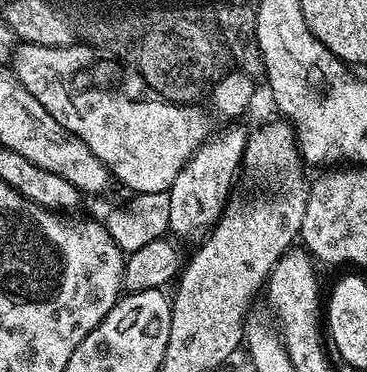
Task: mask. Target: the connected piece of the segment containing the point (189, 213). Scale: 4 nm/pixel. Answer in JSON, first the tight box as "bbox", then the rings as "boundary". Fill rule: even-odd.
{"bbox":[165,122,249,237],"boundary":[[[239,122],[232,124],[235,125],[224,132],[216,131],[208,136],[207,141],[189,158],[189,162],[181,166],[181,174],[173,178],[169,189],[170,213],[165,218],[165,224],[179,236],[202,237],[214,228],[228,205],[227,195],[235,184],[235,175],[240,175],[249,135],[248,129],[243,129]]]}

